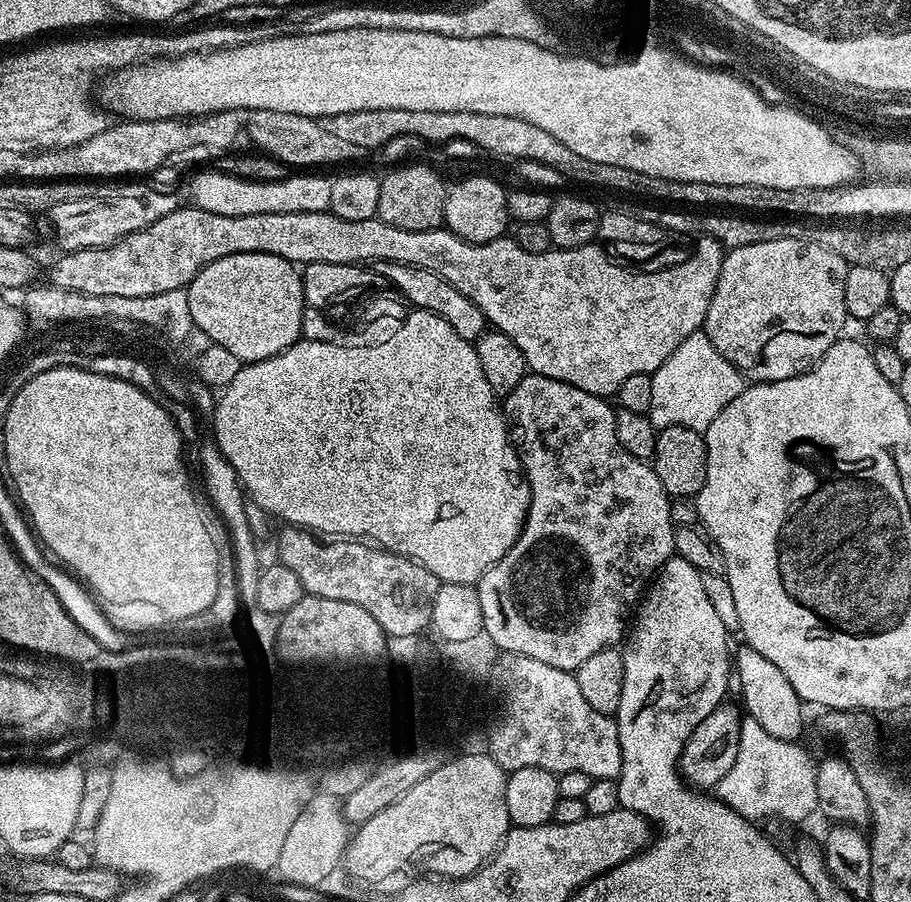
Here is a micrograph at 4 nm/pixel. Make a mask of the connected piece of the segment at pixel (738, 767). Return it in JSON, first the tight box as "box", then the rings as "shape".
{"box":[717,715,819,822],"shape":[[[745,715],[740,723],[738,755],[729,773],[717,784],[717,799],[735,810],[739,816],[753,822],[761,822],[760,820],[772,817],[790,822],[806,820],[819,811],[817,763],[817,759],[813,759],[801,743],[774,738],[752,716]]]}

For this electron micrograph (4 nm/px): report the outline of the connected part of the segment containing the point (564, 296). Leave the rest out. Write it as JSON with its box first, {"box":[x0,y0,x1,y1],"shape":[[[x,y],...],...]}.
{"box":[50,206,726,398],"shape":[[[178,206],[173,212],[166,214],[166,218],[158,218],[158,222],[150,222],[150,226],[146,226],[142,230],[134,230],[134,234],[126,234],[126,238],[122,238],[105,248],[78,250],[61,255],[59,257],[61,260],[52,268],[50,284],[54,287],[60,287],[62,290],[81,291],[88,295],[146,298],[147,295],[165,294],[166,291],[178,290],[179,288],[187,289],[188,285],[192,283],[192,279],[206,266],[210,266],[210,262],[218,262],[218,258],[226,258],[230,254],[274,254],[278,258],[286,258],[290,263],[297,266],[313,264],[314,262],[342,262],[343,264],[360,264],[363,262],[368,266],[375,265],[376,262],[394,262],[402,266],[418,266],[446,278],[446,282],[450,282],[450,286],[454,286],[454,290],[462,290],[462,294],[466,294],[466,298],[470,298],[470,302],[474,302],[474,306],[478,306],[478,310],[482,310],[485,321],[495,331],[506,334],[506,338],[510,338],[510,342],[514,342],[514,346],[518,346],[518,350],[522,350],[525,365],[535,375],[554,378],[558,382],[566,382],[570,386],[578,386],[578,390],[586,390],[595,396],[612,398],[622,386],[622,382],[626,382],[626,378],[631,378],[633,374],[656,372],[658,366],[662,366],[662,362],[666,358],[670,358],[670,354],[674,354],[674,350],[678,350],[678,346],[682,346],[682,342],[686,342],[686,338],[690,338],[690,334],[703,329],[706,310],[710,310],[710,298],[714,298],[714,286],[718,286],[718,274],[722,270],[722,262],[726,255],[724,245],[719,244],[712,236],[701,235],[697,239],[700,241],[697,242],[692,256],[686,257],[681,264],[672,264],[669,268],[658,269],[657,272],[631,272],[630,269],[615,264],[603,252],[605,249],[603,247],[600,247],[601,249],[596,248],[595,243],[584,244],[581,248],[556,248],[546,254],[530,254],[528,251],[522,250],[522,246],[518,246],[518,242],[514,238],[509,238],[507,235],[499,236],[496,240],[491,240],[485,244],[471,244],[462,238],[458,238],[458,234],[449,232],[444,226],[434,230],[398,230],[398,226],[390,226],[378,218],[363,220],[362,222],[350,222],[346,218],[338,218],[330,210],[327,212],[295,212],[294,214],[227,216],[226,214],[210,214],[210,210],[202,210],[195,206],[187,207]]]}

